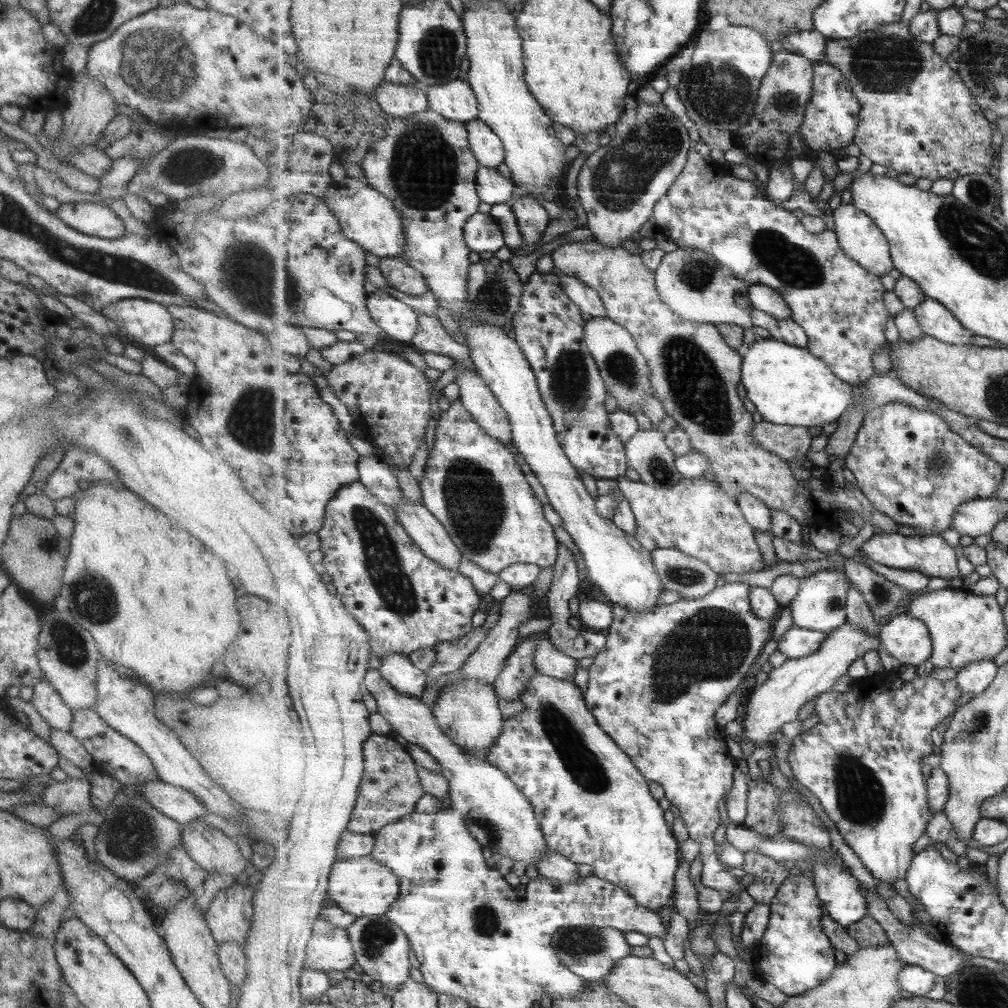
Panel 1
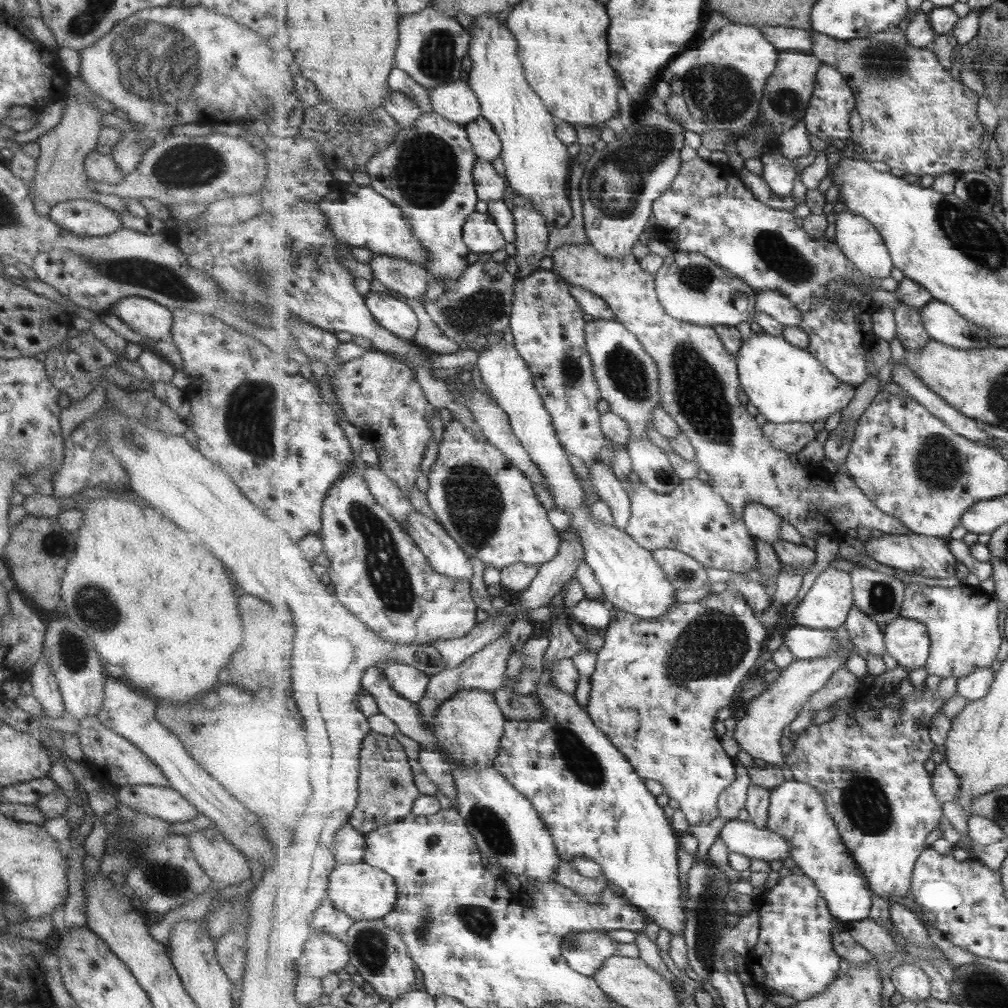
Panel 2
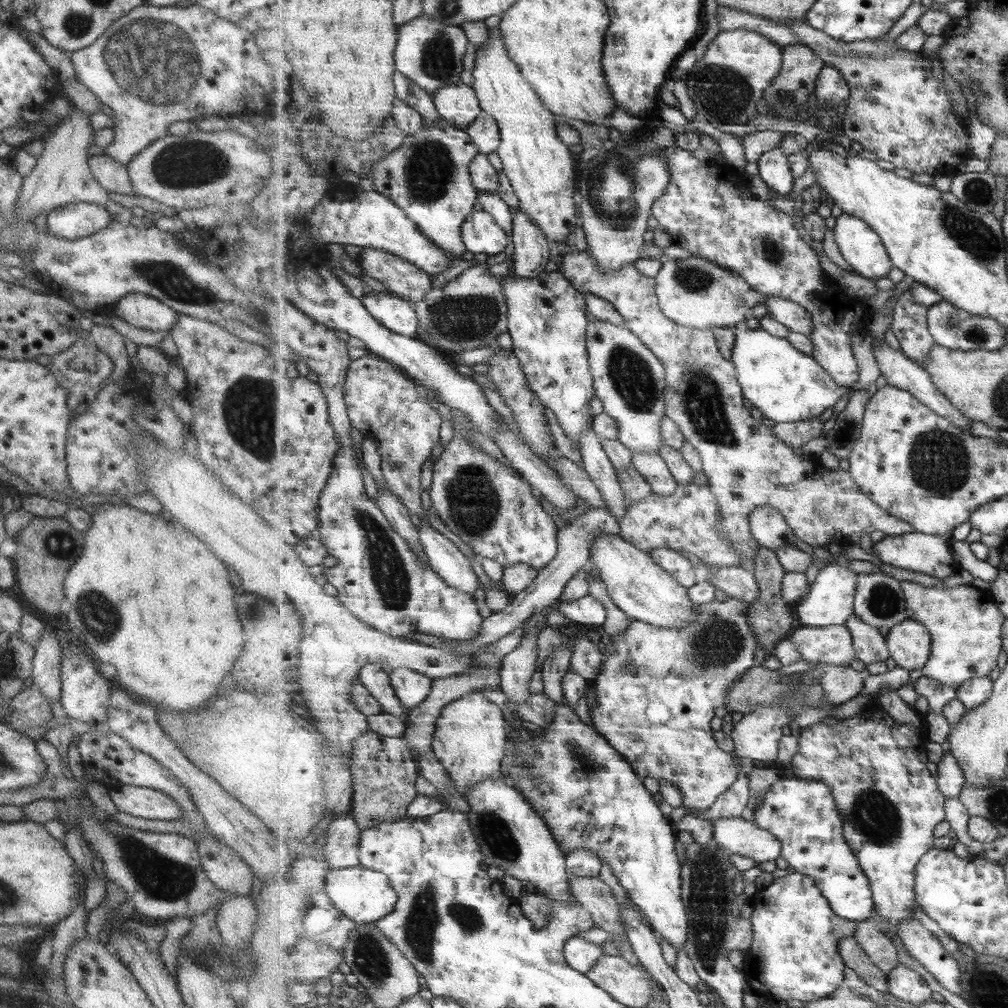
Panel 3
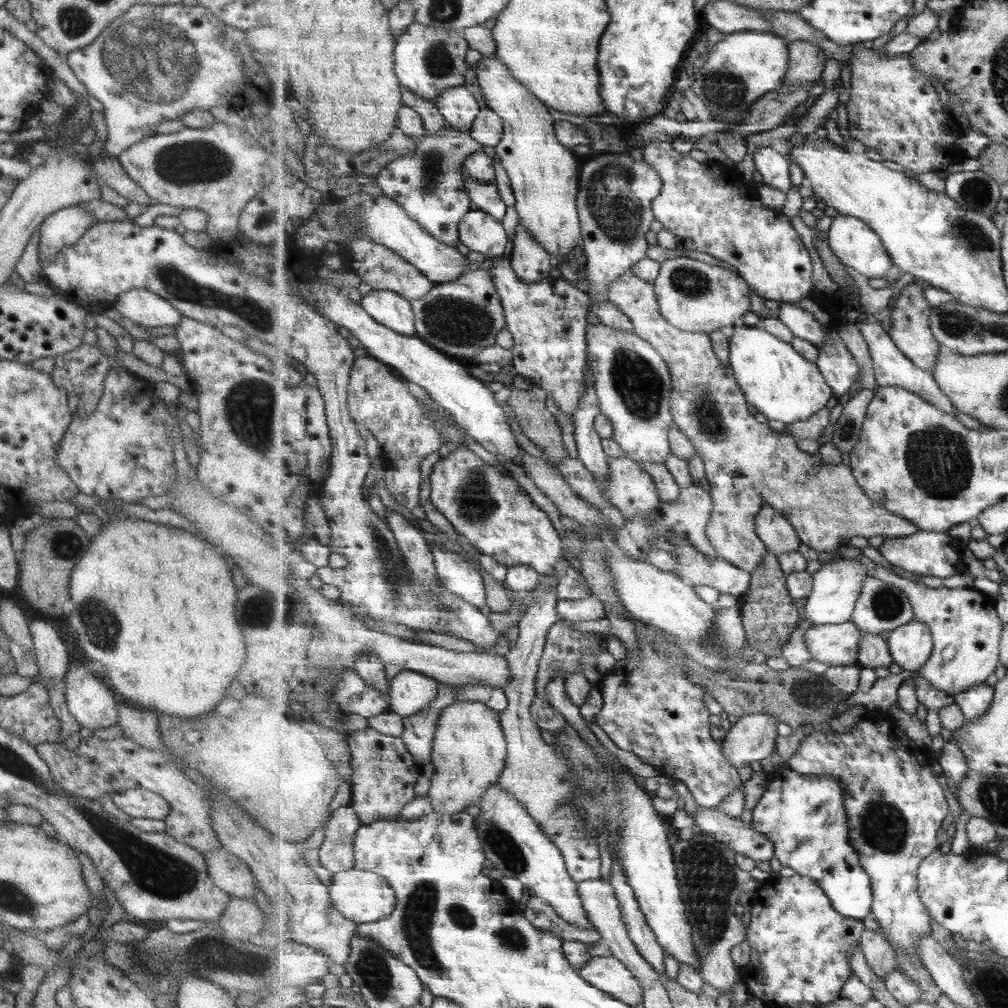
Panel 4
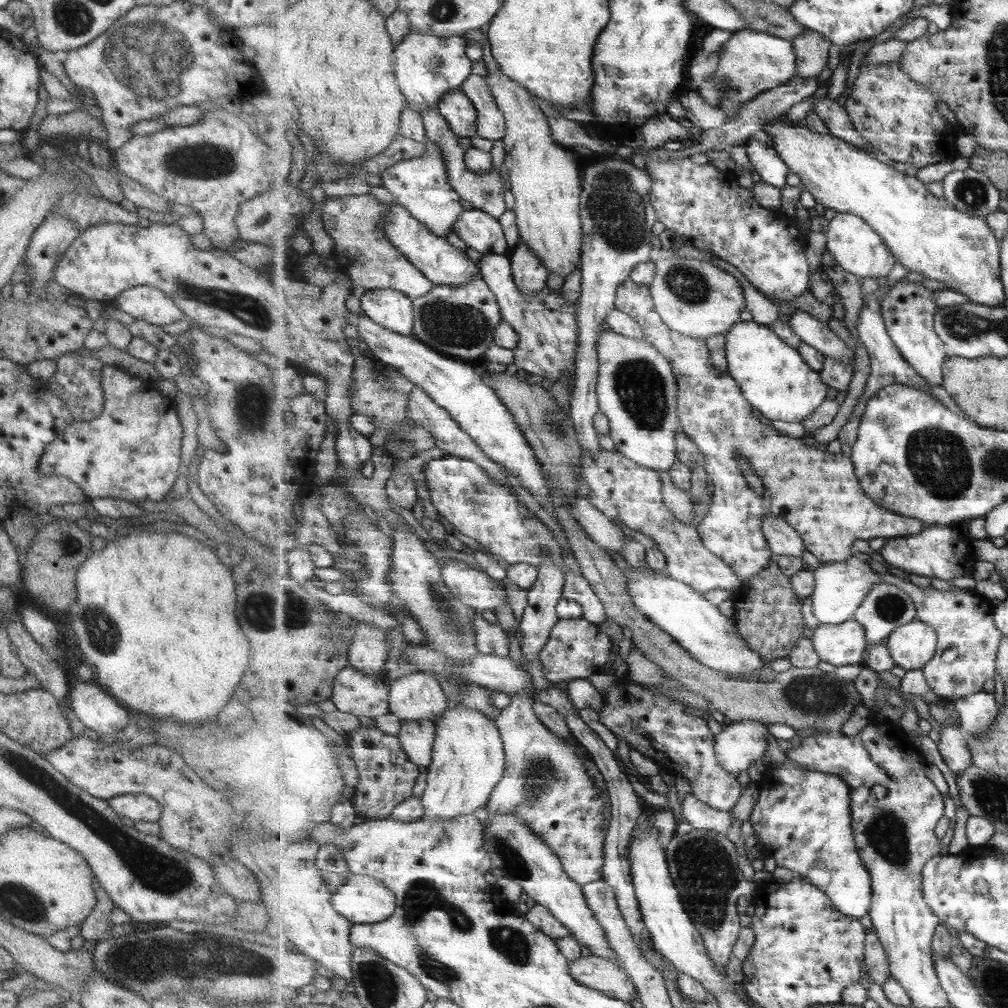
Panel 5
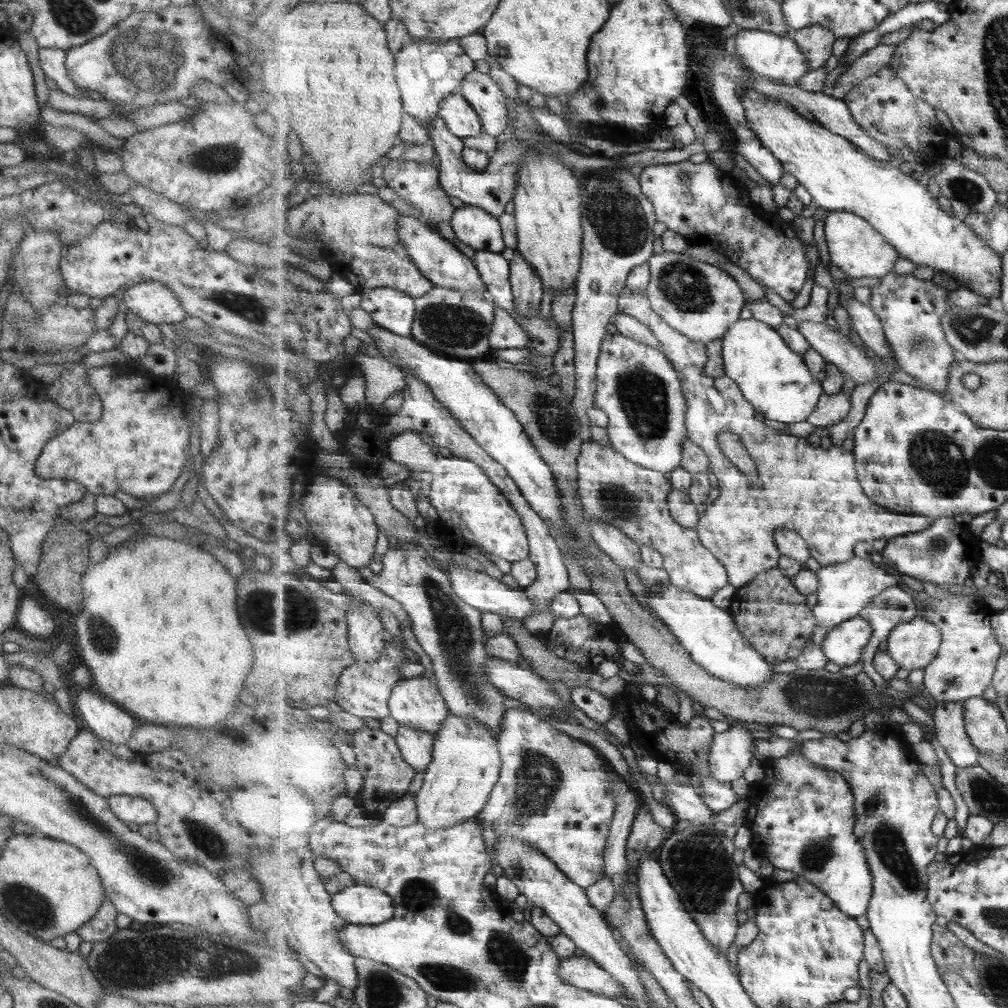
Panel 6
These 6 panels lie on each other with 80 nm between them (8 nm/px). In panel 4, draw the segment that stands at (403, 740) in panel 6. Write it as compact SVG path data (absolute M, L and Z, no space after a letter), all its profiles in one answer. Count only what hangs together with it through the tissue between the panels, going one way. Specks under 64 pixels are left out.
M441 682L438 697L425 710L404 718L405 730L400 737L407 744L407 749L418 766L432 763L434 738L441 712L453 702L457 702L452 686L457 686L457 684Z

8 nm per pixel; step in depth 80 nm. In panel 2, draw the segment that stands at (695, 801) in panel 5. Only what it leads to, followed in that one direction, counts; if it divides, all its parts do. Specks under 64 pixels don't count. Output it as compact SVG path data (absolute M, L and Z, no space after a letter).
M727 821L720 838L729 852L736 852L750 859L785 860L791 856L791 845L781 834L758 828L751 821Z

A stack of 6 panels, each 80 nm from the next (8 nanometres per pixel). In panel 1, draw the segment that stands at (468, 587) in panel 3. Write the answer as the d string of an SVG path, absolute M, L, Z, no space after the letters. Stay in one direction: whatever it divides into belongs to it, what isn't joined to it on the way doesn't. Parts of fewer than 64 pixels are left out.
M404 497L402 504L395 508L398 514L399 520L406 528L406 531L410 534L410 537L422 548L423 553L427 557L435 560L439 566L448 568L449 570L460 570L460 566L465 560L461 554L461 550L455 544L455 541L451 538L449 531L443 526L440 520L425 506L419 505L410 499Z

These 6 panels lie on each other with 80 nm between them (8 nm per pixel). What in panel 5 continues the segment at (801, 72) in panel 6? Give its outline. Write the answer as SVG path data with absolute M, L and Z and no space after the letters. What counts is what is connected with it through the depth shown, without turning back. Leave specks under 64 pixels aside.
M749 28L737 31L729 41L723 44L724 52L717 59L719 62L717 68L707 77L706 81L699 84L699 94L710 106L722 108L719 105L721 98L727 97L745 104L765 91L791 83L797 75L798 63L798 54L795 52L794 45L791 40L779 38L767 32L759 32Z

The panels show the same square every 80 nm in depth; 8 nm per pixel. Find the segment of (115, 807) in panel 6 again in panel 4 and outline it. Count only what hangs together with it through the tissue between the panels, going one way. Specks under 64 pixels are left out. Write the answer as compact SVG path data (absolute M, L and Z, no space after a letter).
M140 787L115 792L110 798L117 809L131 819L143 818L163 821L169 814L168 804L163 798Z

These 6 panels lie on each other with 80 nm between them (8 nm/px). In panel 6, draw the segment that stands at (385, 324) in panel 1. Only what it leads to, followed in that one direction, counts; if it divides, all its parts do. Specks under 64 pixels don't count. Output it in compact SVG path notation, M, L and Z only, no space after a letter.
M393 288L365 289L360 293L360 307L369 313L373 322L398 336L412 337L416 318L415 299Z

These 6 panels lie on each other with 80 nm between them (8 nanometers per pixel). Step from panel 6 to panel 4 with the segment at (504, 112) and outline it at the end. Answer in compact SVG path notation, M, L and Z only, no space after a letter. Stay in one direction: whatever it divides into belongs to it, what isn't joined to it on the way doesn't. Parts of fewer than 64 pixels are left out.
M477 81L469 85L475 98L478 98L481 112L470 131L480 143L496 147L504 137L504 120L486 103L485 97L479 88Z

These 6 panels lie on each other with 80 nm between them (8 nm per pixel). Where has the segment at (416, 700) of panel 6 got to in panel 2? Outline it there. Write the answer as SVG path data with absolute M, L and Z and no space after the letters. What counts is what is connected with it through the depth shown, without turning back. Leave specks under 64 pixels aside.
M396 662L389 664L384 669L391 686L394 687L403 698L418 704L426 697L430 675L406 663Z

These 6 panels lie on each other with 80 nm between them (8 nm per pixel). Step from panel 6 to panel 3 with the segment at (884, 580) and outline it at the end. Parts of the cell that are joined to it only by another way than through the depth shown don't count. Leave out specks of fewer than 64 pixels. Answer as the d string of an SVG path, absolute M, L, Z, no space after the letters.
M833 562L821 569L808 596L795 605L798 625L823 628L845 625L854 616L859 577L860 574L857 571L843 562Z

